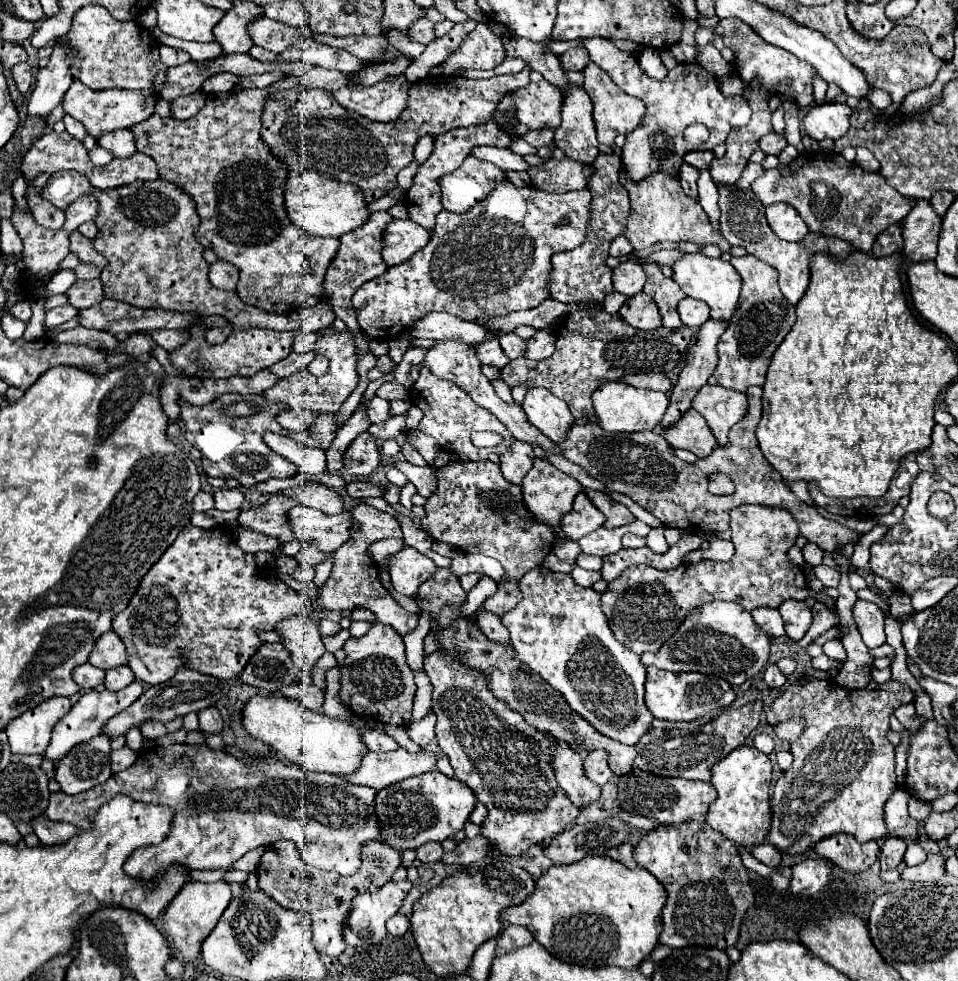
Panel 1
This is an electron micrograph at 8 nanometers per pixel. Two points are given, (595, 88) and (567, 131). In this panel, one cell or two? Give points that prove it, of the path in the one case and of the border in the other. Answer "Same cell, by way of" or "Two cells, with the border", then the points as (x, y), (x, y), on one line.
Two cells, with the border (583, 89), (586, 91), (586, 94), (590, 97), (592, 103), (592, 118), (594, 119), (594, 126), (596, 127), (597, 139), (599, 144)

